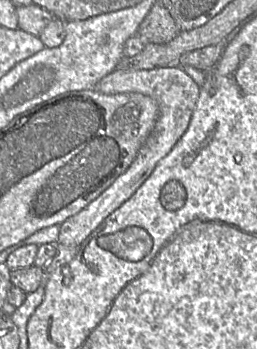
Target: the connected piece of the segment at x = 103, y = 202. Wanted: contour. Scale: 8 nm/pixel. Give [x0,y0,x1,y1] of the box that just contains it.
[55,66,200,247]

